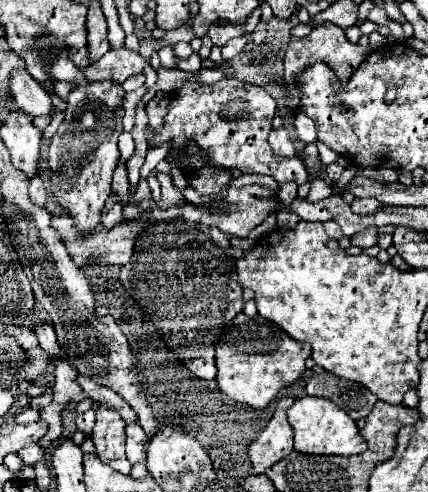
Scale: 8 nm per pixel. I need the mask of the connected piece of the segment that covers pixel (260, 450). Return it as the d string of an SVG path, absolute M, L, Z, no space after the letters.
M282 398L268 426L248 446L248 458L254 474L264 474L272 464L280 462L292 452L292 428L286 420L286 410L292 404L292 398Z

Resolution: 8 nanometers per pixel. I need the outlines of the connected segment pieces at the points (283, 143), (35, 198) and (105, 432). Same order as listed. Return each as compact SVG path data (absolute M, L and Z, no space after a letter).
M282 126L282 128L278 128L278 130L274 130L274 128L272 128L272 132L270 132L268 140L270 140L270 146L274 148L274 152L284 154L284 156L294 156L294 154L296 154L294 142L290 140L290 136L288 136L288 132L286 132L286 128L284 128L284 126Z
M34 176L32 180L30 180L30 198L32 198L32 202L36 204L36 206L46 206L46 200L48 200L48 196L46 196L46 188L44 188L44 182L42 182L42 178L40 176Z
M100 404L96 410L96 426L90 438L96 446L98 458L104 464L112 466L114 470L122 474L130 474L132 464L128 462L126 452L124 452L124 442L126 442L124 428L126 428L126 422L120 418L120 414Z

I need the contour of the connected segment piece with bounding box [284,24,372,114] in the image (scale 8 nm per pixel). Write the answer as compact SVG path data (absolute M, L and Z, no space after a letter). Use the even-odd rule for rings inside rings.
M322 24L322 26L316 26L306 38L292 38L290 44L288 44L288 50L286 50L286 56L284 56L284 82L286 82L286 96L284 96L284 106L286 110L290 110L292 114L296 114L300 110L300 90L298 90L298 84L300 84L300 74L302 70L306 70L308 66L316 64L316 62L324 62L328 64L338 80L342 84L346 84L346 80L352 76L352 72L366 60L366 56L370 54L372 50L368 46L362 46L362 44L352 44L348 42L348 38L344 36L344 30L334 26L334 24Z

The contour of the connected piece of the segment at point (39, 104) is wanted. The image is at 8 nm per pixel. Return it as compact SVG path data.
M24 68L10 74L10 92L20 110L30 112L32 116L50 112L50 94Z

